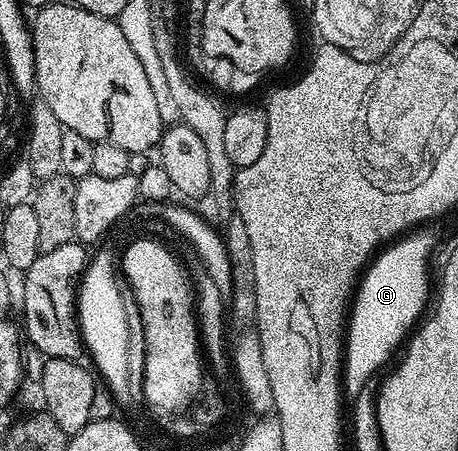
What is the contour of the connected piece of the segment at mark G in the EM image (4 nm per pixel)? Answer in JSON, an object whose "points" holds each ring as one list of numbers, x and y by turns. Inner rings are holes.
{"points":[[426,232,414,234,388,245,370,263,356,289,348,319,343,361,343,390,350,397,354,398,361,392,361,388,390,358,391,352,402,345,405,334,409,334,416,325,415,320,425,304,429,256,436,244]]}

